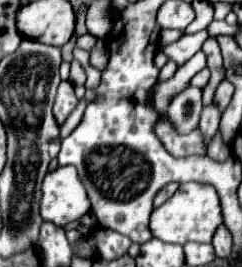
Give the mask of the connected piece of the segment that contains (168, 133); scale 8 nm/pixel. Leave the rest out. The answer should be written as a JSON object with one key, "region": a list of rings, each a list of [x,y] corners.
{"region":[[[161,117],[161,121],[157,123],[157,135],[161,137],[161,141],[169,149],[169,153],[175,153],[175,157],[205,153],[205,147],[201,145],[199,129],[195,129],[193,133],[189,133],[185,137],[179,137],[179,133],[173,133],[173,129],[169,129],[169,123],[165,121],[165,117]]]}

